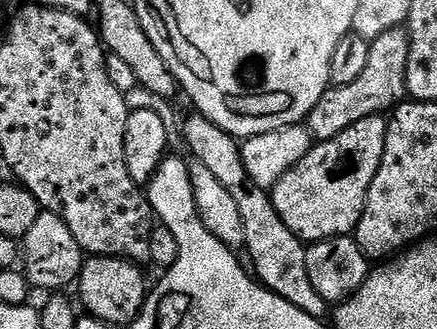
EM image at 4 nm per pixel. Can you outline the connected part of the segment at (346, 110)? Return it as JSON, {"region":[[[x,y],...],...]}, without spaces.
{"region":[[[392,26],[391,30],[381,33],[381,37],[371,40],[369,61],[363,64],[361,77],[344,87],[328,86],[321,101],[307,114],[305,126],[311,132],[312,140],[324,143],[337,133],[357,125],[365,117],[390,112],[390,107],[408,98],[405,69],[409,67],[409,37],[402,26]]]}

